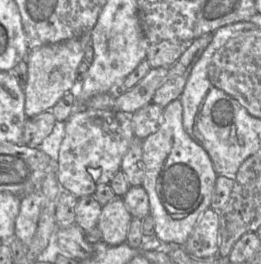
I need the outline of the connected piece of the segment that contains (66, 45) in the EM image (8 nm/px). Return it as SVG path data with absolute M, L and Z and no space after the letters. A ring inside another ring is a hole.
M88 37L73 38L30 49L27 63L27 81L23 89L25 95L24 112L27 118L50 111L52 107L71 89L76 81L79 64L84 60L85 47L90 44Z

